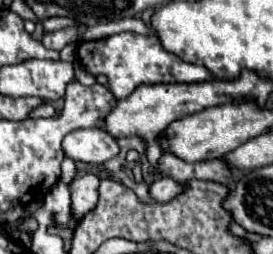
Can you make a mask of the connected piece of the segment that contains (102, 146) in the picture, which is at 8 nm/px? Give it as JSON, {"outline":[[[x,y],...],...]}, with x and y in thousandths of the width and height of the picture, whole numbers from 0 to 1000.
{"outline":[[[311,504],[267,512],[231,543],[238,622],[275,638],[377,646],[436,606],[436,575],[414,535],[399,535],[377,504]]]}

